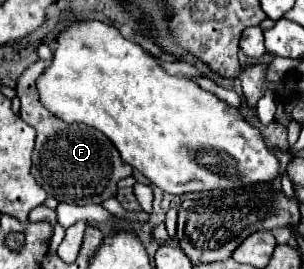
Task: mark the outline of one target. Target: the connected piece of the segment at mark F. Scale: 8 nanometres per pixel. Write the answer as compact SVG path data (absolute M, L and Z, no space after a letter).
M36 61L16 81L16 91L22 101L22 119L28 125L32 125L38 133L32 155L32 175L42 185L42 189L46 189L46 193L56 197L60 203L100 205L104 199L116 195L118 179L132 175L132 167L122 161L122 157L116 153L116 147L104 133L88 125L64 123L58 117L54 117L46 107L42 107L42 103L38 101L36 81L46 67L44 61Z

